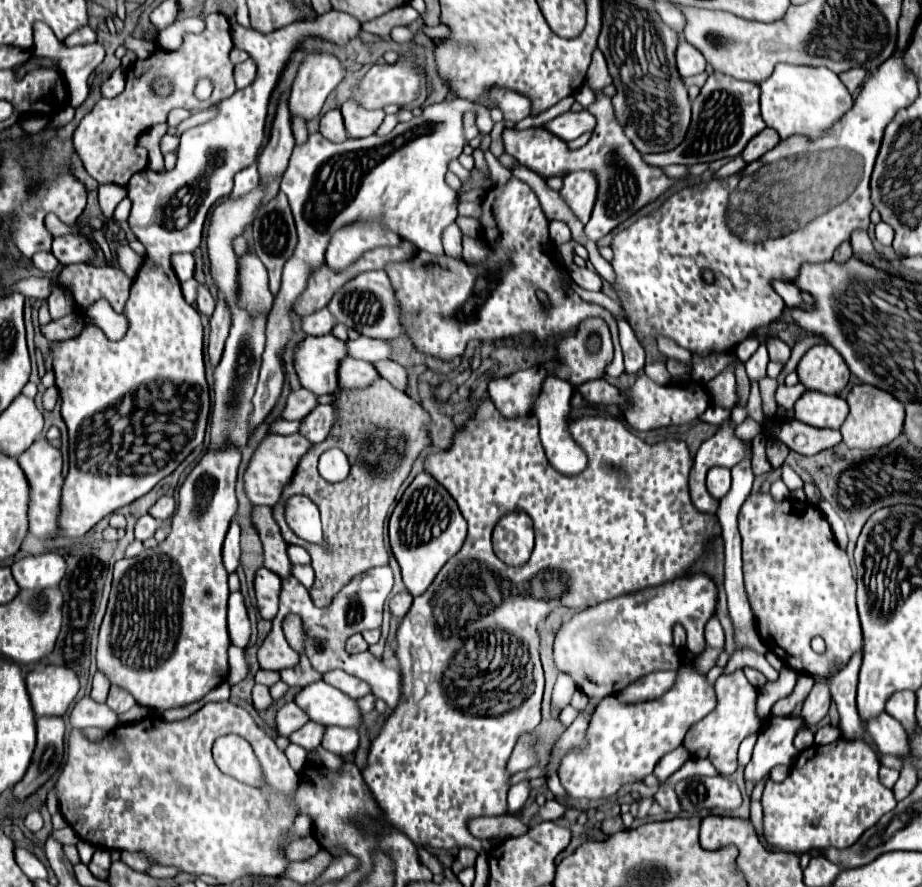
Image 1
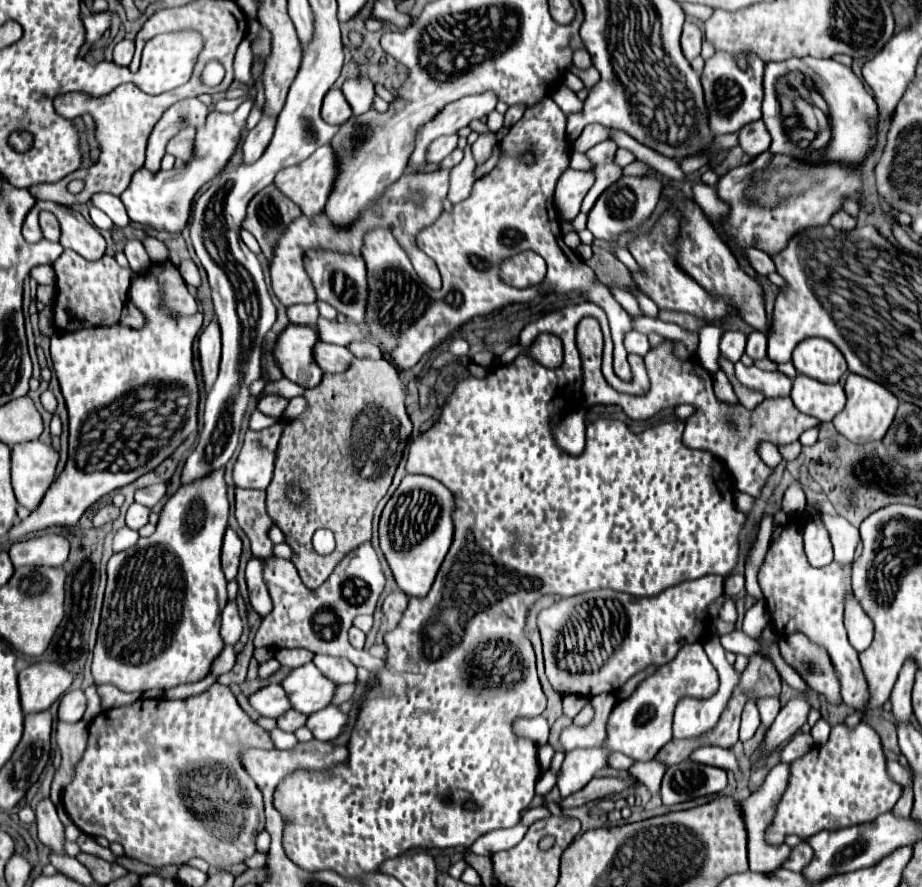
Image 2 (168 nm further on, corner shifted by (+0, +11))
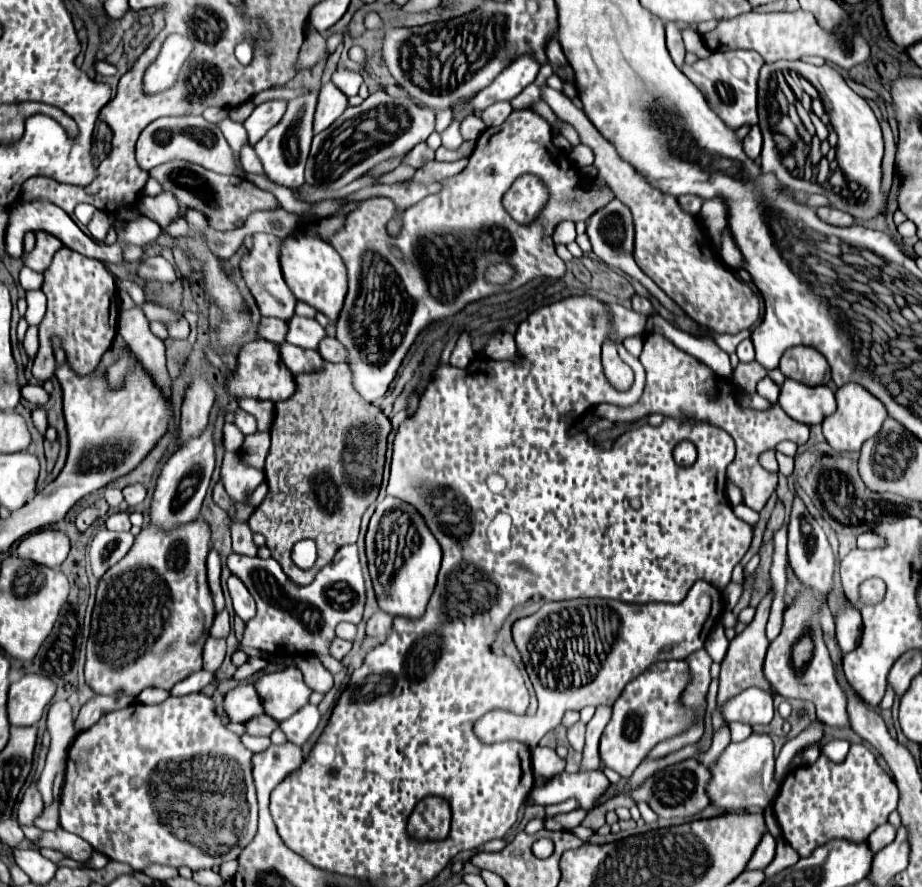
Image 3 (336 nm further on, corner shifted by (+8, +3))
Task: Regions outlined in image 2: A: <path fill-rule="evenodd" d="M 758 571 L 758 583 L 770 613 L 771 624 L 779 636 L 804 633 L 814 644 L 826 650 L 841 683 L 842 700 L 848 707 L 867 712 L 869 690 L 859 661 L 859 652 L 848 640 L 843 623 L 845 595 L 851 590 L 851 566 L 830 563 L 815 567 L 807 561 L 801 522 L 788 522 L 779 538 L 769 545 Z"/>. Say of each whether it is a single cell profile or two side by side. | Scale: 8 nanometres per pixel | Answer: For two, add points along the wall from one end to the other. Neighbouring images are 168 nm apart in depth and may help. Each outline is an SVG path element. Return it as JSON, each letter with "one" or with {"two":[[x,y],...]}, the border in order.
{"A":"one"}

